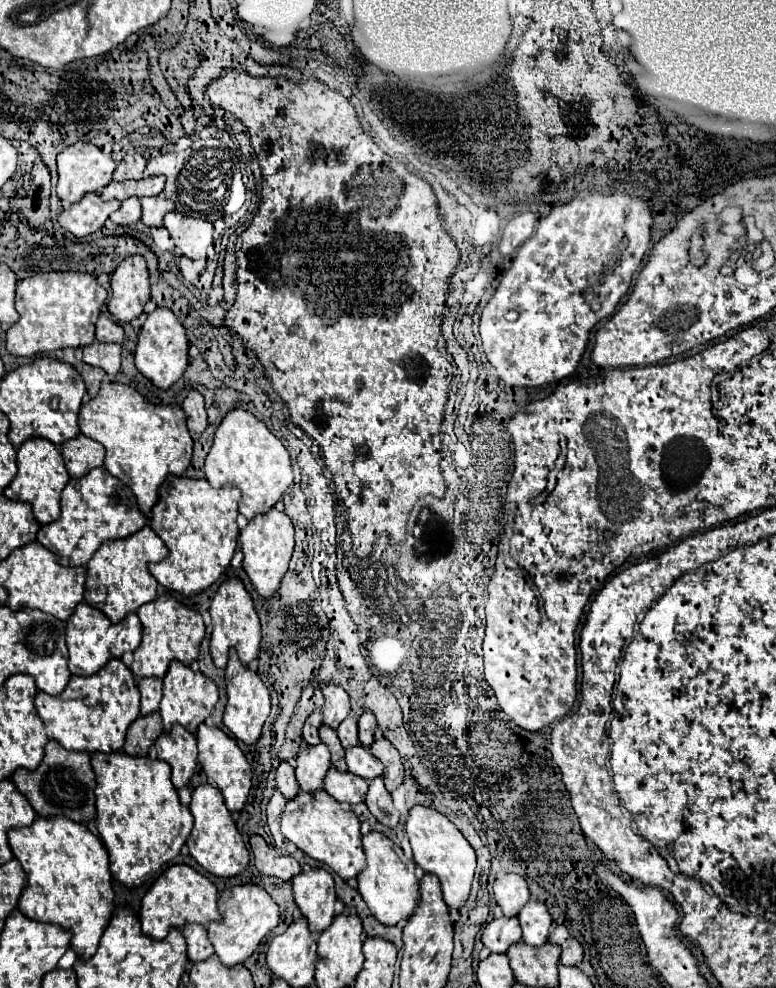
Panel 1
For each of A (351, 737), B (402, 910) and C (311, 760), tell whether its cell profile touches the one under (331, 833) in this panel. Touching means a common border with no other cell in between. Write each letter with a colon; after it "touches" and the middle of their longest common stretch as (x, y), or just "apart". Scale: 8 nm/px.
A: apart
B: touches (364, 856)
C: touches (311, 792)

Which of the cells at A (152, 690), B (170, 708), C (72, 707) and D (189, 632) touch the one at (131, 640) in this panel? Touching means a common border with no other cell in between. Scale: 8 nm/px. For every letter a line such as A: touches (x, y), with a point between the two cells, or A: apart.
A: apart
B: apart
C: touches (96, 671)
D: touches (141, 630)

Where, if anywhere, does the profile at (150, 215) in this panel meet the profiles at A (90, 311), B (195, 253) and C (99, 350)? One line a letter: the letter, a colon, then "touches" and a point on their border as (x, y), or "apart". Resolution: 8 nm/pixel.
A: apart
B: touches (165, 216)
C: apart

